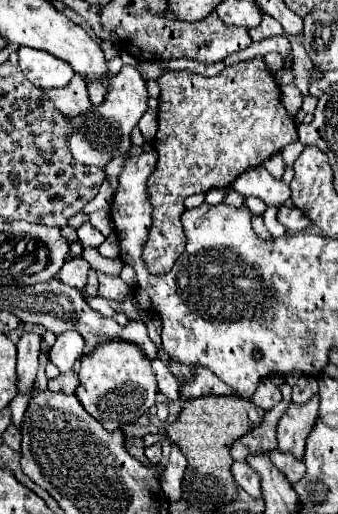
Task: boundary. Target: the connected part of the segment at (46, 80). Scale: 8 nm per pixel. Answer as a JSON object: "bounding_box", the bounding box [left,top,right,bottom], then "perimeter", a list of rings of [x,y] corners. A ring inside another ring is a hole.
{"bounding_box":[19,48,73,88],"perimeter":[[[19,48],[19,66],[25,78],[39,88],[63,88],[73,78],[71,66],[53,54],[35,48]]]}

